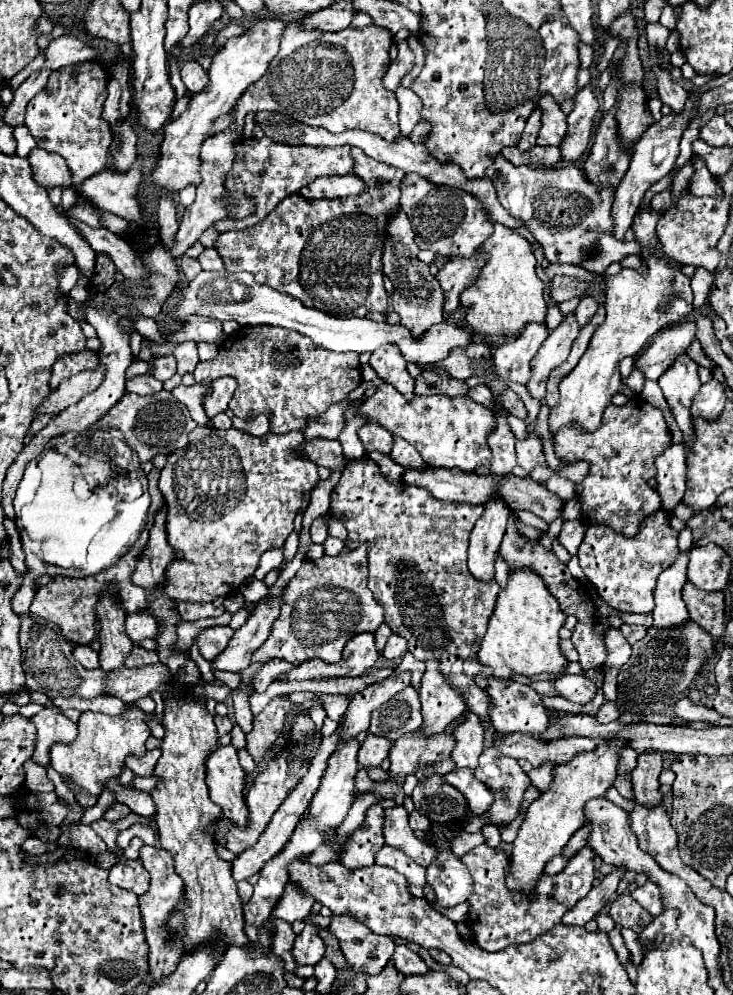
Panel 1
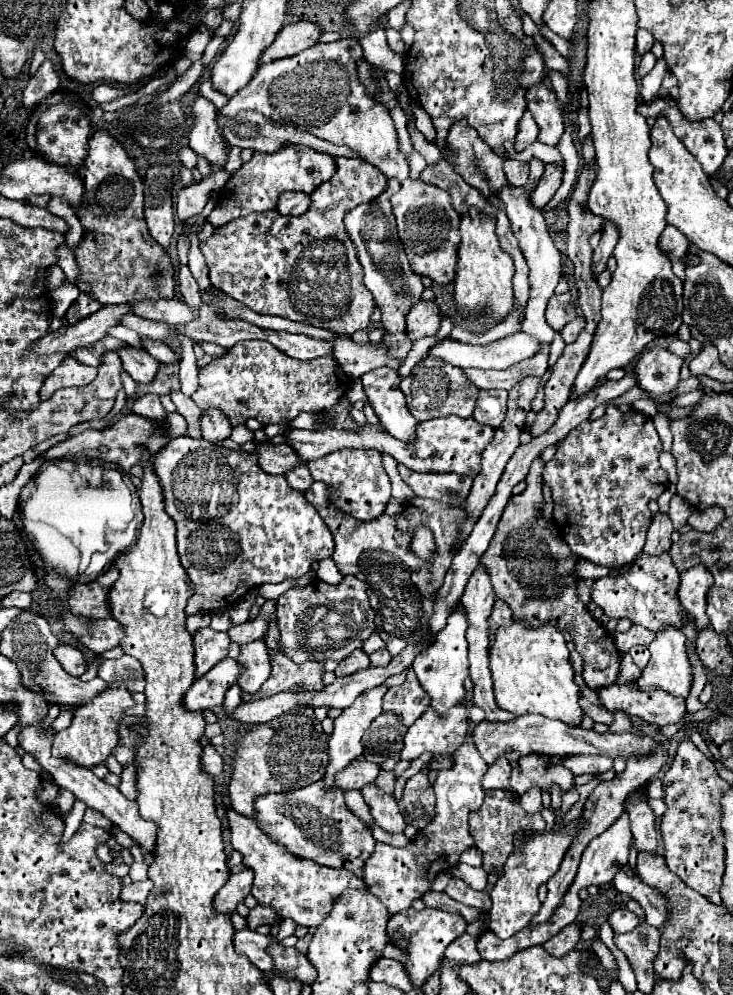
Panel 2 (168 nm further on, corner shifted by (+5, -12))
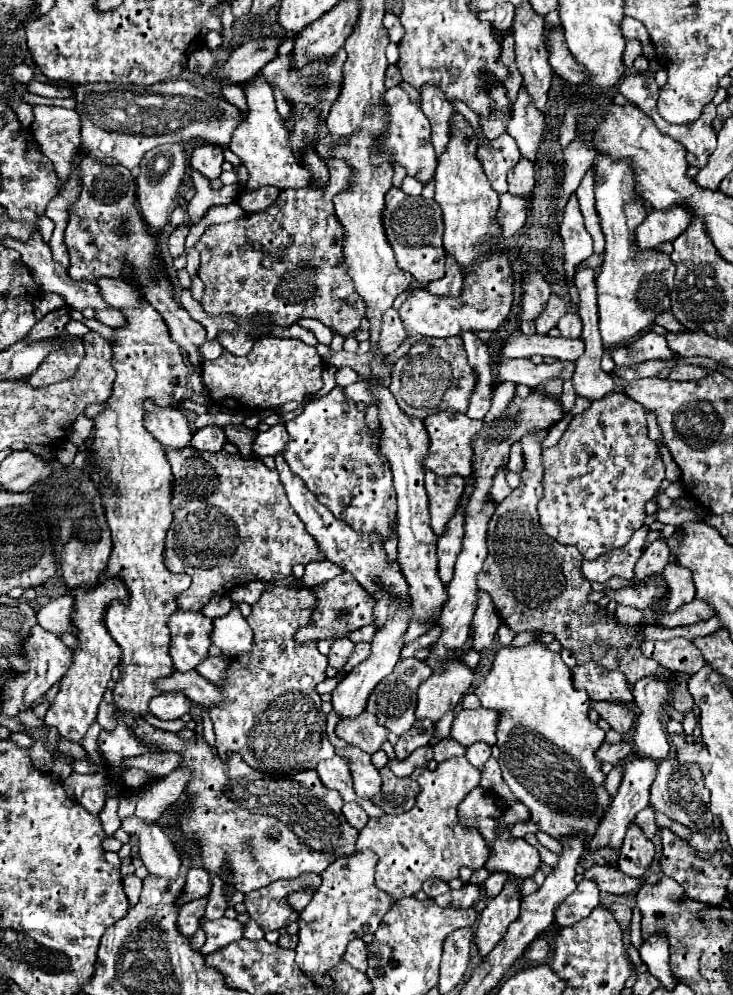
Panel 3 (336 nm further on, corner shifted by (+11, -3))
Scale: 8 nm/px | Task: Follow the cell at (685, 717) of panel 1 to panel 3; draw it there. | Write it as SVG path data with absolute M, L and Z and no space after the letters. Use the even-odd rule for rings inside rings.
M586 662L586 664L576 664L574 668L570 668L570 672L574 688L586 690L590 700L626 702L626 704L634 702L632 688L628 688L628 682L616 670L604 670L594 662Z

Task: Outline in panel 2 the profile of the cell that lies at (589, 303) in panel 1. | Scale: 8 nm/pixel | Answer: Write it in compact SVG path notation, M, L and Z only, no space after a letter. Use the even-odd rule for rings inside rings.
M578 315L574 321L570 321L570 323L562 329L564 341L566 341L566 343L572 343L572 341L578 337L578 333L584 329L584 325L586 325L586 321L584 321L582 315Z

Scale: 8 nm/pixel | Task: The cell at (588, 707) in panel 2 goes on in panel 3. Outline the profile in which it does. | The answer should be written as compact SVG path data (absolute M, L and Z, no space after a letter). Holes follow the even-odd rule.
M592 702L592 708L600 714L600 718L604 718L612 730L616 730L618 734L628 734L636 722L636 712L630 706L624 704L608 704L608 702Z

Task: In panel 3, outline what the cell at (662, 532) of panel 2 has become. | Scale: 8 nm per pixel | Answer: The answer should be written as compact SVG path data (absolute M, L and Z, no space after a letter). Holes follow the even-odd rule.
M654 540L646 550L644 554L640 556L640 560L636 562L634 566L634 576L636 580L640 582L646 582L650 580L652 576L660 576L664 566L668 564L668 558L670 558L670 550L666 546L664 540Z

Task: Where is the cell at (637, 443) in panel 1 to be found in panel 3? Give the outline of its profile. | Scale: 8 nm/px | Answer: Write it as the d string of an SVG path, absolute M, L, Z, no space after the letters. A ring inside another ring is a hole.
M610 392L604 400L596 400L588 410L574 416L568 430L554 448L542 450L542 486L544 498L538 504L540 524L550 538L580 550L584 560L622 548L646 518L646 502L654 498L664 480L664 462L658 446L648 438L646 410L622 392Z

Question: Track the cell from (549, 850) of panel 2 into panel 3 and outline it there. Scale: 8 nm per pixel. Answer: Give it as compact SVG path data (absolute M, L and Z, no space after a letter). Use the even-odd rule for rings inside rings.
M516 882L504 884L504 890L488 900L488 906L480 914L480 922L476 928L474 944L480 956L486 956L506 934L508 926L516 920L520 912L520 894Z

